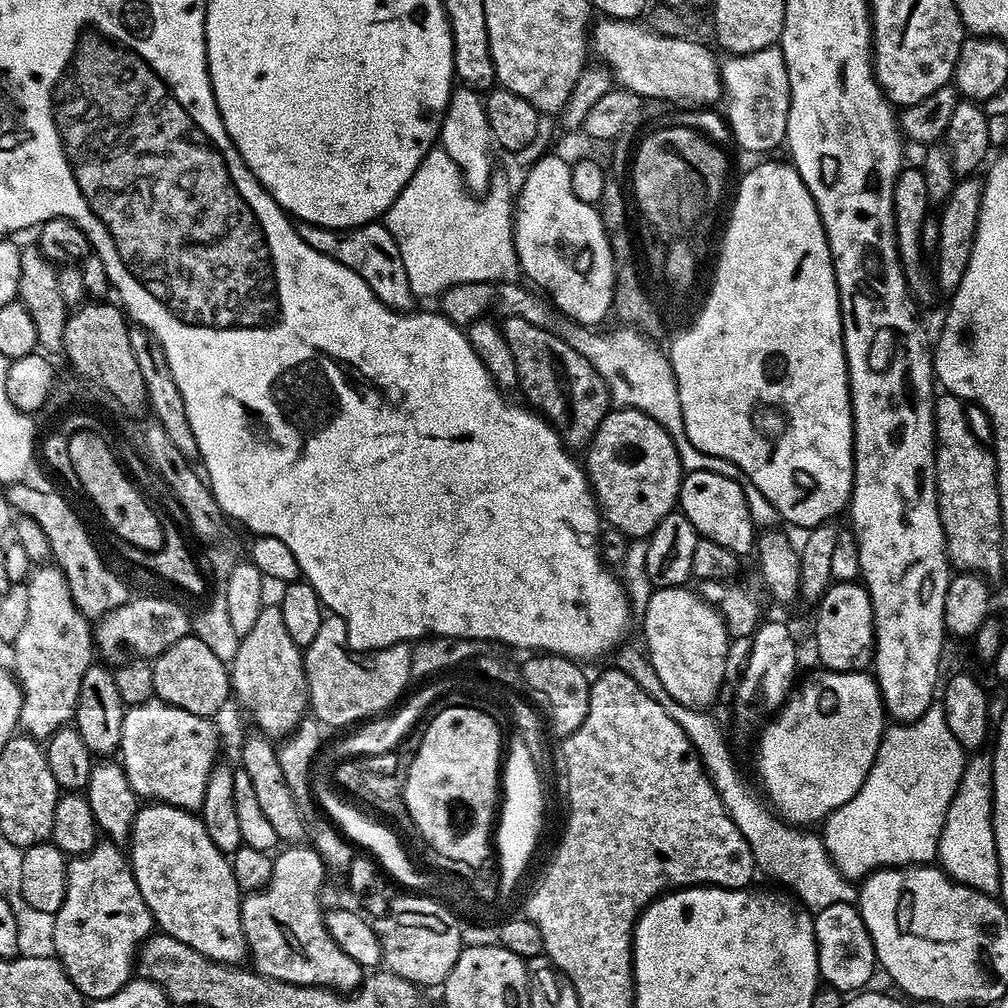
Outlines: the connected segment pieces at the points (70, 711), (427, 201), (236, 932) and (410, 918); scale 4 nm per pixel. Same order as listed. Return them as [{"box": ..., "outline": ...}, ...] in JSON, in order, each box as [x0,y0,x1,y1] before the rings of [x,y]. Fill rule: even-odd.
[{"box":[10,563,94,742],"outline":[[[55,563],[33,567],[27,586],[30,618],[10,645],[10,664],[22,690],[20,728],[44,742],[75,717],[82,674],[94,663],[94,628],[89,617],[78,610],[70,586]]]},{"box":[386,146,521,298],"outline":[[[439,146],[431,148],[422,158],[414,178],[406,182],[402,194],[388,208],[386,223],[394,242],[398,242],[398,254],[402,254],[402,266],[406,266],[406,278],[410,278],[410,290],[417,298],[439,297],[447,288],[456,284],[474,282],[512,282],[521,275],[516,257],[516,243],[512,233],[514,223],[514,188],[500,174],[493,175],[487,192],[479,196],[468,191],[460,168],[446,150]]]},{"box":[131,803,249,965],"outline":[[[145,803],[132,823],[131,844],[132,873],[138,882],[138,890],[142,890],[142,898],[150,910],[155,927],[170,938],[178,938],[178,942],[186,942],[186,946],[198,950],[198,954],[206,958],[217,960],[219,964],[239,965],[243,961],[240,959],[249,955],[240,913],[242,893],[238,882],[234,882],[231,859],[218,850],[214,842],[210,842],[210,834],[206,834],[206,826],[199,815],[178,806]]]},{"box":[373,894,464,988],"outline":[[[422,894],[395,897],[384,916],[377,917],[373,928],[382,946],[385,969],[422,988],[439,987],[454,968],[464,947],[462,930],[455,913],[444,904]]]}]

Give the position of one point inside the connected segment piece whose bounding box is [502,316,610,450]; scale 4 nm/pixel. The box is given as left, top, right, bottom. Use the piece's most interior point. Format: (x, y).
(560, 384)

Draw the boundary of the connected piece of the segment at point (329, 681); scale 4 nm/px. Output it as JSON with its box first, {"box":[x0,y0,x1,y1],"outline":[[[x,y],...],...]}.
{"box":[302,615,413,728],"outline":[[[325,615],[318,634],[302,653],[311,715],[321,725],[332,728],[344,728],[387,713],[405,695],[404,687],[413,679],[412,648],[408,644],[379,648],[377,652],[353,652],[340,616]]]}

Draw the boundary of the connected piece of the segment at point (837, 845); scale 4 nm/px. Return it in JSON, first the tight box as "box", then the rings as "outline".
{"box":[822,703,966,882],"outline":[[[932,703],[926,714],[916,720],[889,723],[870,766],[870,774],[866,774],[866,782],[862,782],[858,794],[854,794],[850,802],[838,806],[838,810],[831,812],[823,821],[822,839],[836,869],[846,879],[860,882],[878,868],[932,864],[937,859],[942,826],[946,822],[950,802],[962,782],[965,763],[966,753],[946,723],[943,703]]]}

